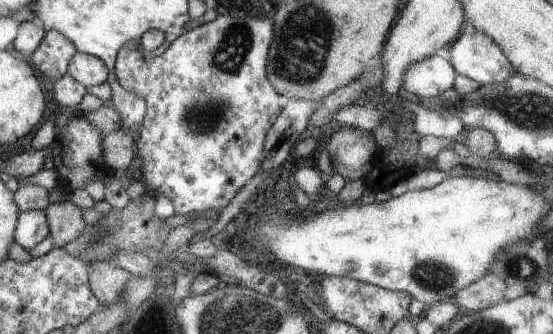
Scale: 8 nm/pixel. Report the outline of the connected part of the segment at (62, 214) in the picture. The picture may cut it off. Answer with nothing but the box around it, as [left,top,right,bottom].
[48,202,87,248]

